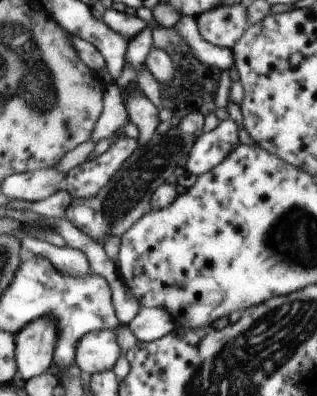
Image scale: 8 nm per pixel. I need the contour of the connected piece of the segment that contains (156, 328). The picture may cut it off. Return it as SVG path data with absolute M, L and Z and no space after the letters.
M140 307L139 312L129 323L131 332L135 334L138 341L153 342L178 327L171 314L165 308Z

